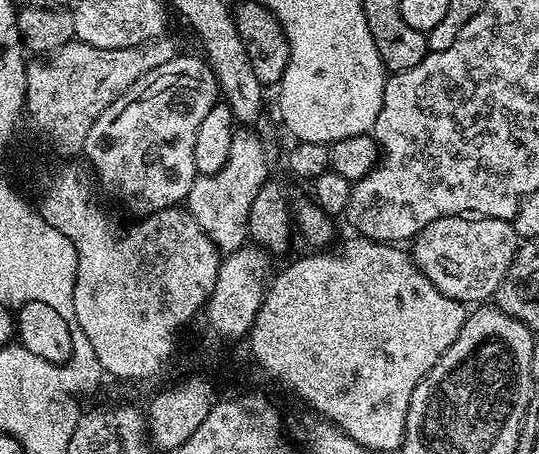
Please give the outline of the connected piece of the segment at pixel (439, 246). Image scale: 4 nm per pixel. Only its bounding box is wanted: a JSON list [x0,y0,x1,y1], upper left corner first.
[410,215,519,304]

